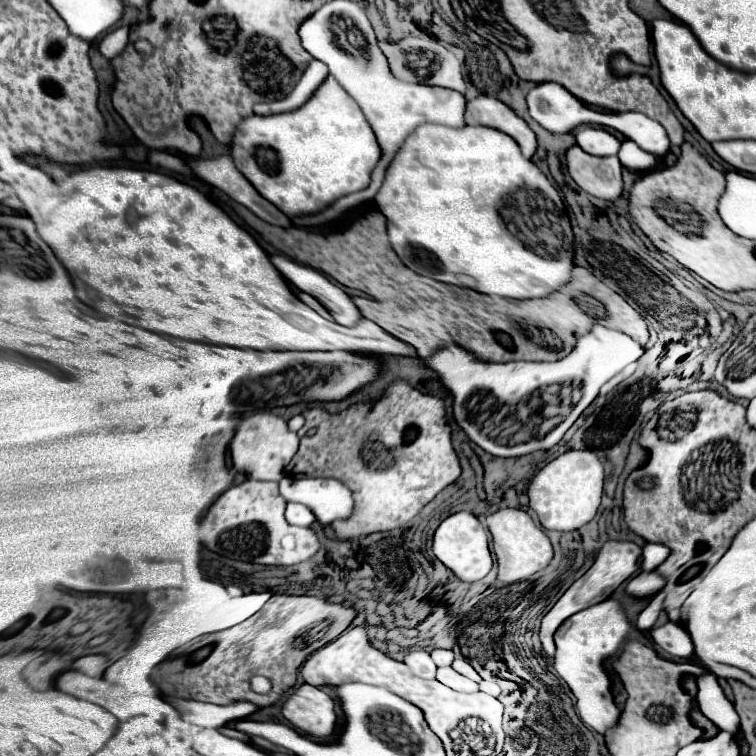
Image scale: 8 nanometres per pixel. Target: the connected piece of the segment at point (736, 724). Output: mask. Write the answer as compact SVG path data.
M707 670L706 674L696 678L696 683L698 688L696 701L702 714L719 730L735 735L740 728L740 718L719 685L718 677Z

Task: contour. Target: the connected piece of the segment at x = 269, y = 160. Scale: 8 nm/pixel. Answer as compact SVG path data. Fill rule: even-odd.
M329 76L323 88L313 94L313 98L301 108L277 116L249 116L245 118L231 142L231 154L239 172L285 216L305 216L317 214L331 206L335 200L365 190L371 180L371 172L381 158L381 148L377 144L375 132L371 130L365 114L357 102L341 88L341 84Z

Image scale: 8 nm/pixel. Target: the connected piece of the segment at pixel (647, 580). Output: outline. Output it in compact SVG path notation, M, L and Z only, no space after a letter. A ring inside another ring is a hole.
M639 572L629 584L627 592L633 596L653 596L665 586L665 578L657 572Z

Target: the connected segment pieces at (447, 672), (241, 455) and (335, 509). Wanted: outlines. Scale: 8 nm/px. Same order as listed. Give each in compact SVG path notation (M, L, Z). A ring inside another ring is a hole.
M439 668L437 670L437 680L447 684L447 686L461 686L461 684L467 684L467 678L461 676L459 672L455 672L453 668Z
M257 412L245 420L233 420L231 426L235 426L235 436L231 442L235 470L253 480L281 480L285 466L291 462L299 446L299 438L295 432L289 432L287 422L275 414Z
M291 480L279 482L279 492L287 502L301 502L313 508L317 520L325 526L339 518L349 516L353 510L353 498L349 488L337 480Z

